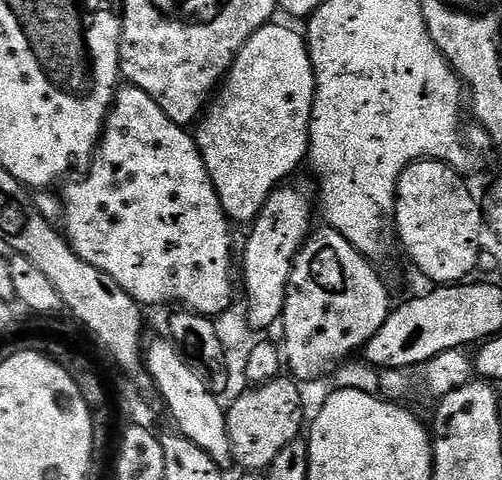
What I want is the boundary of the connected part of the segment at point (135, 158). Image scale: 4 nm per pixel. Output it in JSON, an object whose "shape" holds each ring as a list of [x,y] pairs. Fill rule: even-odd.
{"shape":[[[131,85],[121,86],[117,90],[116,100],[112,102],[112,109],[108,112],[108,119],[104,122],[104,133],[100,136],[96,153],[87,168],[88,176],[78,180],[77,183],[70,184],[64,191],[62,231],[68,244],[72,246],[74,253],[78,253],[78,257],[82,257],[82,261],[94,265],[94,269],[102,269],[106,277],[114,277],[114,281],[118,281],[118,285],[122,285],[122,289],[126,289],[126,293],[130,293],[130,297],[137,303],[141,305],[176,303],[172,305],[195,311],[197,315],[217,317],[216,315],[222,314],[232,303],[232,235],[228,232],[230,220],[218,201],[218,193],[214,189],[204,159],[200,156],[200,148],[197,147],[195,138],[189,132],[187,135],[184,131],[187,130],[181,124],[170,121],[170,117],[162,113],[154,97],[150,97],[142,89]]]}

